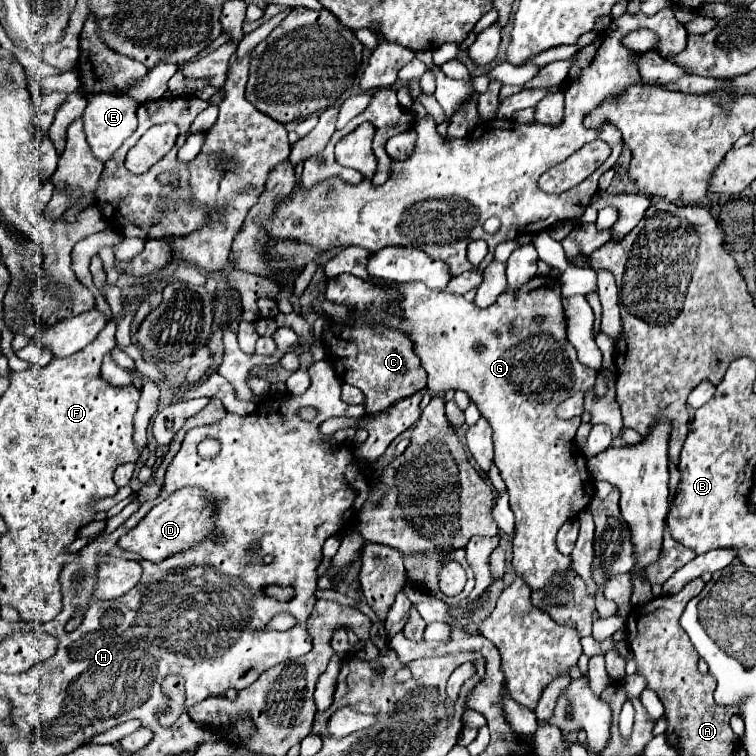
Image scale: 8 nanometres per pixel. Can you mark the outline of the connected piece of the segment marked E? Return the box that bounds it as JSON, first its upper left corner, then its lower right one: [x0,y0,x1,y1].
[84,95,136,163]

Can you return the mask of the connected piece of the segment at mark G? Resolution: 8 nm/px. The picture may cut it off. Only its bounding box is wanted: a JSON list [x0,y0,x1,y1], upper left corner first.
[384,275,598,591]

